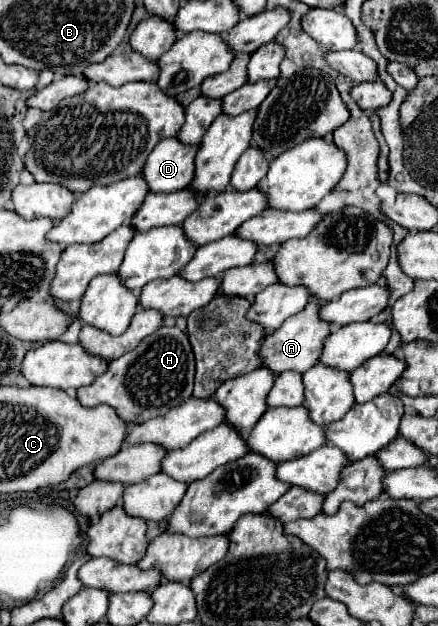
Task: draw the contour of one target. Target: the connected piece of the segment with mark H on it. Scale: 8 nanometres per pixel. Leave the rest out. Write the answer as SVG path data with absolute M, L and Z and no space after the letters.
M163 326L145 340L141 340L135 350L123 354L117 360L111 360L107 370L97 376L93 384L77 388L77 400L83 406L107 404L115 408L117 416L127 424L137 420L145 422L163 416L171 408L191 398L193 376L195 360L187 332L179 330L177 326Z

